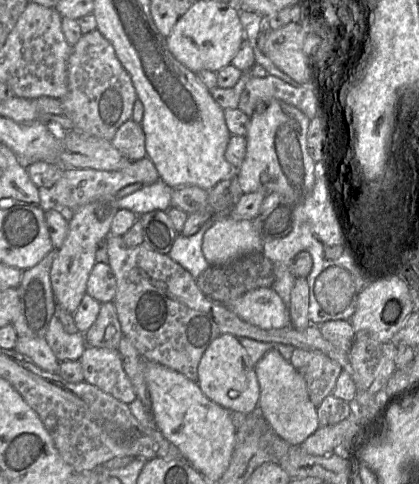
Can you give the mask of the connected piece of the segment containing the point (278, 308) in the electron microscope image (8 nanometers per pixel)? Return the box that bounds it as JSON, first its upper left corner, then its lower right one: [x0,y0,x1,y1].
[227,288,290,329]

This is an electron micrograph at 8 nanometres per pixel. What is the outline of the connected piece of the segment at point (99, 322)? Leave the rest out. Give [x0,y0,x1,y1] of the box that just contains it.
[84,302,123,349]

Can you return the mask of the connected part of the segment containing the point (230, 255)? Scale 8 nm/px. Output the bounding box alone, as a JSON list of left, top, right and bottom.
[202,217,263,265]

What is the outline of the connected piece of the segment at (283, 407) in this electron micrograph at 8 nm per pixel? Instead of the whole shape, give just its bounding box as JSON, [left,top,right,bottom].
[254,348,319,445]

